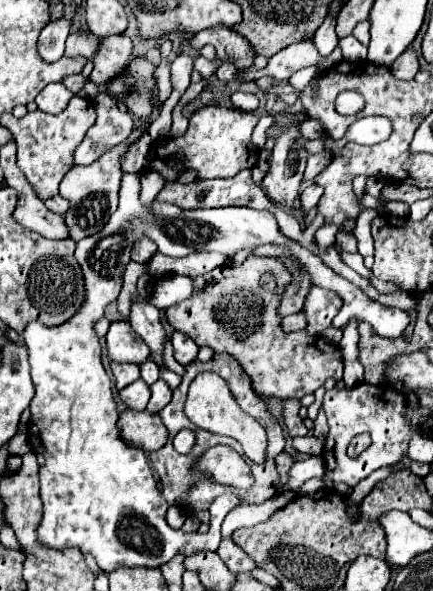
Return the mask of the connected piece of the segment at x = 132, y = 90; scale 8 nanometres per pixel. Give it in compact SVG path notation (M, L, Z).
M136 57L126 75L120 75L118 79L114 79L110 83L108 93L112 93L118 101L126 99L126 105L132 113L140 115L140 121L148 121L154 103L152 103L152 87L156 83L154 79L154 65L144 59L144 57Z

